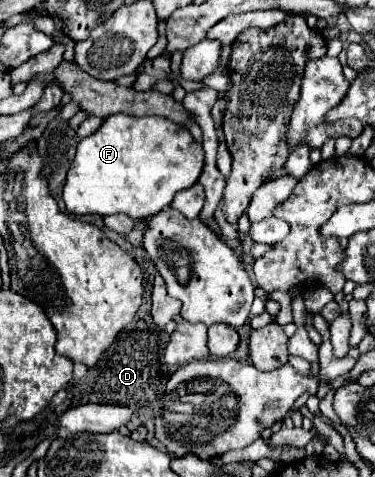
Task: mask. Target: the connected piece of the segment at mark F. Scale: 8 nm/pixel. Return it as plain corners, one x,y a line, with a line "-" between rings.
117,113
107,117
93,135
79,141
75,159
67,171
63,201
67,209
73,213
97,213
97,215
125,213
131,219
143,219
171,205
173,195
177,191
195,185
201,169
203,169
203,147
193,141
191,133
185,127
165,117
133,117

